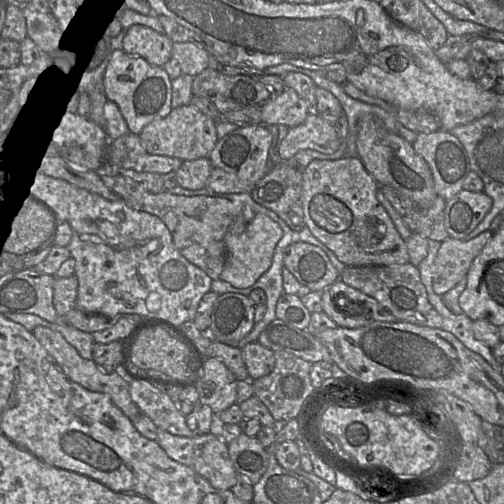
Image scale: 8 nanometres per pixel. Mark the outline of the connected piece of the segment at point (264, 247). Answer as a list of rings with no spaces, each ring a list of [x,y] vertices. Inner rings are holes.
[[[256,213],[242,233],[225,235],[227,258],[220,279],[236,288],[253,285],[271,266],[276,246],[282,237],[283,230],[278,223],[265,214]]]

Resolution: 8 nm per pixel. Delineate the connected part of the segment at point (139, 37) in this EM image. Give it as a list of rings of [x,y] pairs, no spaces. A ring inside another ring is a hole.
[[[146,26],[125,29],[123,51],[140,56],[150,64],[163,66],[171,57],[174,42],[165,34]]]

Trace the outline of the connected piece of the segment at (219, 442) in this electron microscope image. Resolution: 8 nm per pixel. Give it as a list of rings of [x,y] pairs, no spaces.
[[[158,429],[157,443],[171,459],[192,468],[216,489],[230,490],[237,482],[238,473],[229,456],[228,445],[218,434],[208,432],[184,437]]]

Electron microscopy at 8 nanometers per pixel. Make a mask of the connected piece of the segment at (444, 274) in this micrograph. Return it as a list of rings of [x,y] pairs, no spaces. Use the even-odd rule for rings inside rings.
[[[488,229],[470,240],[449,237],[442,242],[434,266],[433,290],[436,294],[442,296],[455,287],[467,275],[473,261],[480,254],[493,235],[494,230]]]

